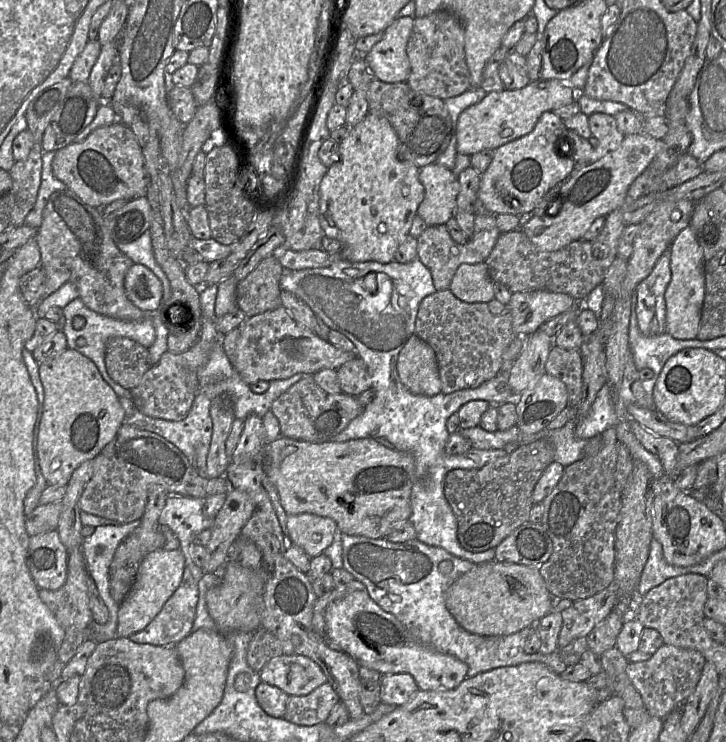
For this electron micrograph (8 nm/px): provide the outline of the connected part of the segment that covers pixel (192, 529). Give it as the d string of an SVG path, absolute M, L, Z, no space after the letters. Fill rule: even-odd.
M170 494L159 516L159 524L167 526L179 540L179 550L185 558L185 571L199 581L203 571L197 567L190 557L190 546L196 534L211 529L214 519L206 518L202 513L205 498Z

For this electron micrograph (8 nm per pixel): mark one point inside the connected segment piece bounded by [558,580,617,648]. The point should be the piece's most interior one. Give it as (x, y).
(578, 620)

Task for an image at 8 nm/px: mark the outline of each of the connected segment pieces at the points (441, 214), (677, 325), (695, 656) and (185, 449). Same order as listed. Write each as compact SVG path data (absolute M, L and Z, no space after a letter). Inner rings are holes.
M432 163L419 168L419 180L424 187L424 199L417 209L428 226L445 225L454 217L460 184L454 172Z
M687 226L676 236L669 250L671 280L665 291L666 332L675 339L696 339L705 296L705 275L703 250L691 226Z
M664 643L649 659L641 662L629 662L626 670L628 678L639 692L648 713L664 719L677 707L681 707L681 704L693 693L706 661L699 651Z
M198 390L187 416L180 421L153 418L140 412L135 412L129 417L126 417L125 414L125 422L132 424L139 429L158 434L174 444L195 466L198 474L205 477L207 454L212 435L212 420L209 414L210 402L211 400Z

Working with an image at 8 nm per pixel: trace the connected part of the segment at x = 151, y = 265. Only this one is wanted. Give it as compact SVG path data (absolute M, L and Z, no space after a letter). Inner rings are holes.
M145 231L139 238L124 244L118 244L118 248L128 256L134 264L142 264L148 267L160 279L163 286L163 297L161 306L158 307L160 317L170 315L170 307L167 306L167 301L171 296L171 287L169 279L164 273L161 266L157 263L152 247L151 233Z

